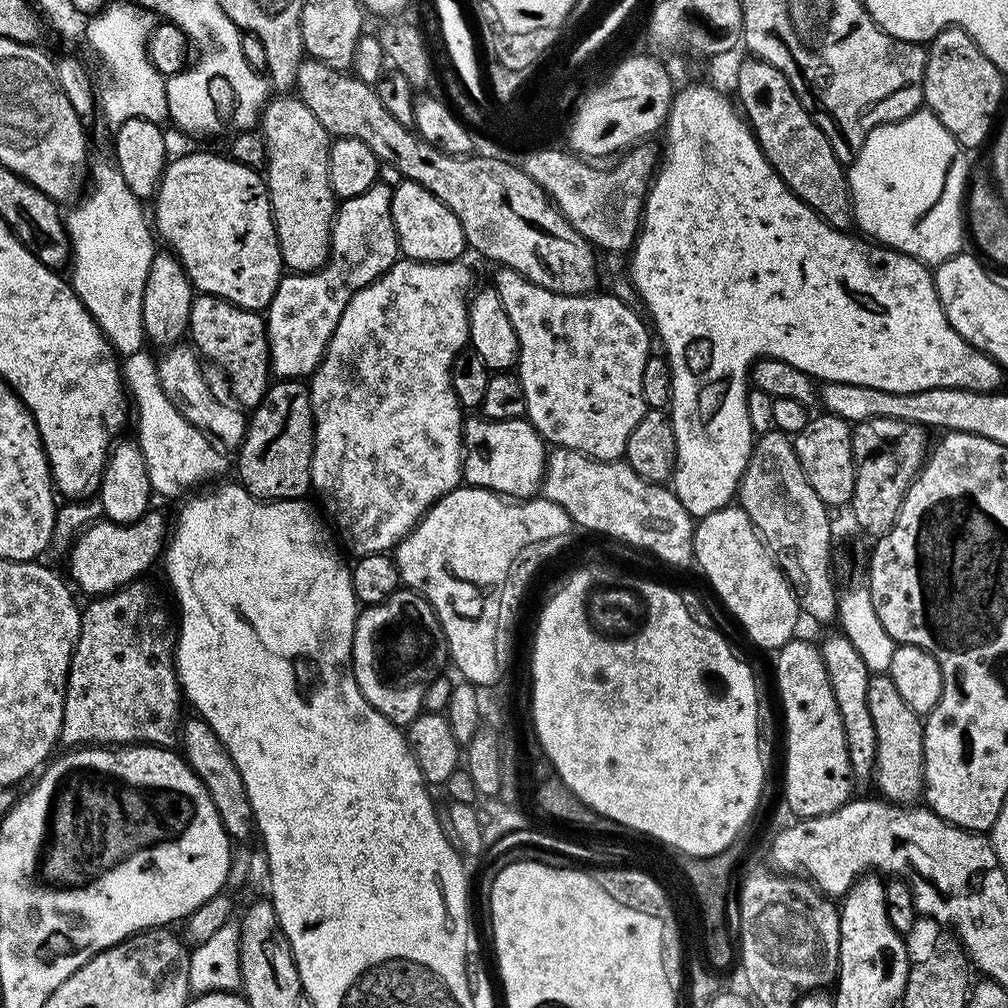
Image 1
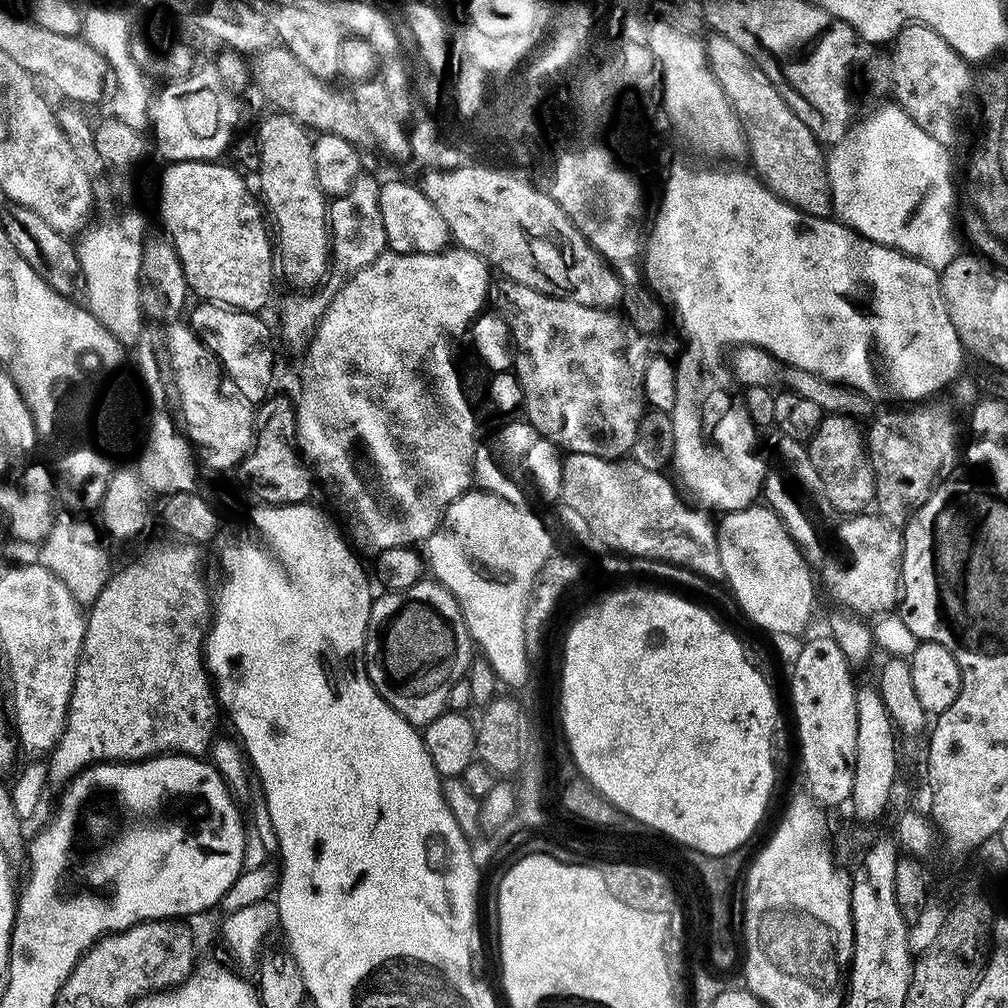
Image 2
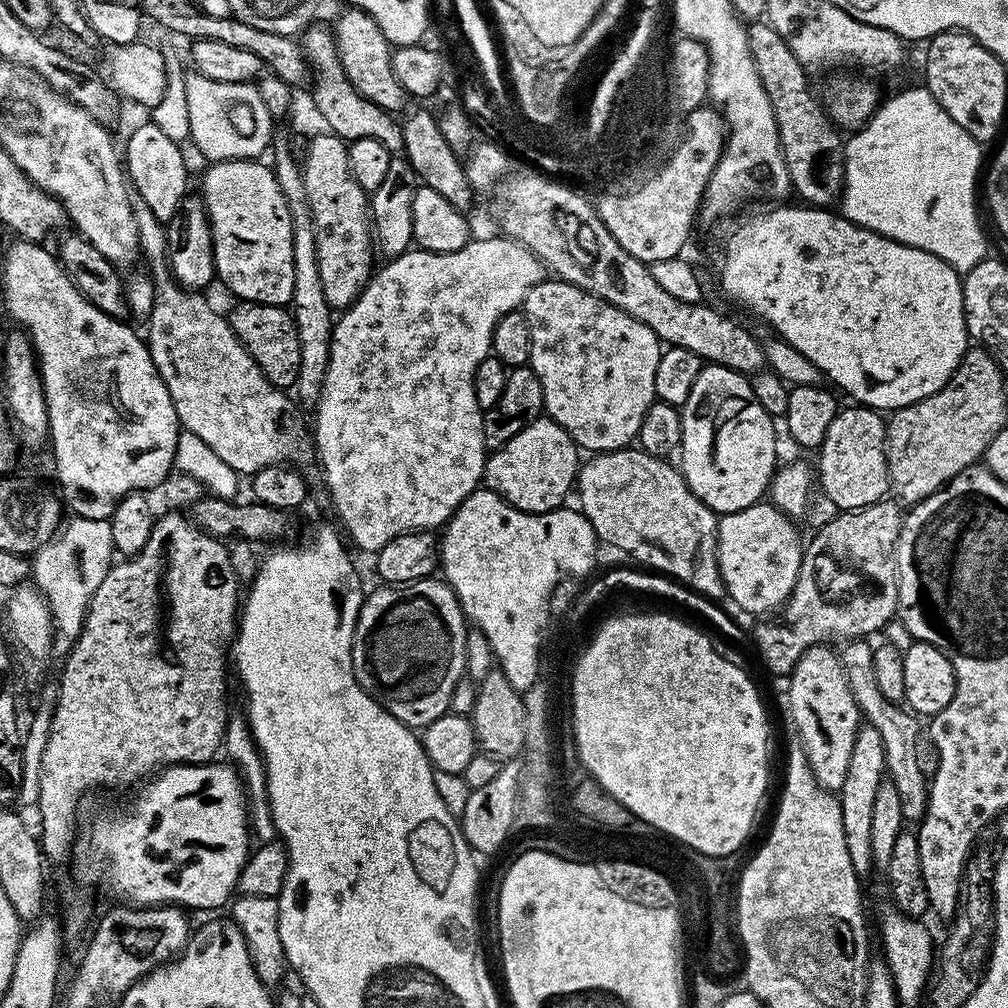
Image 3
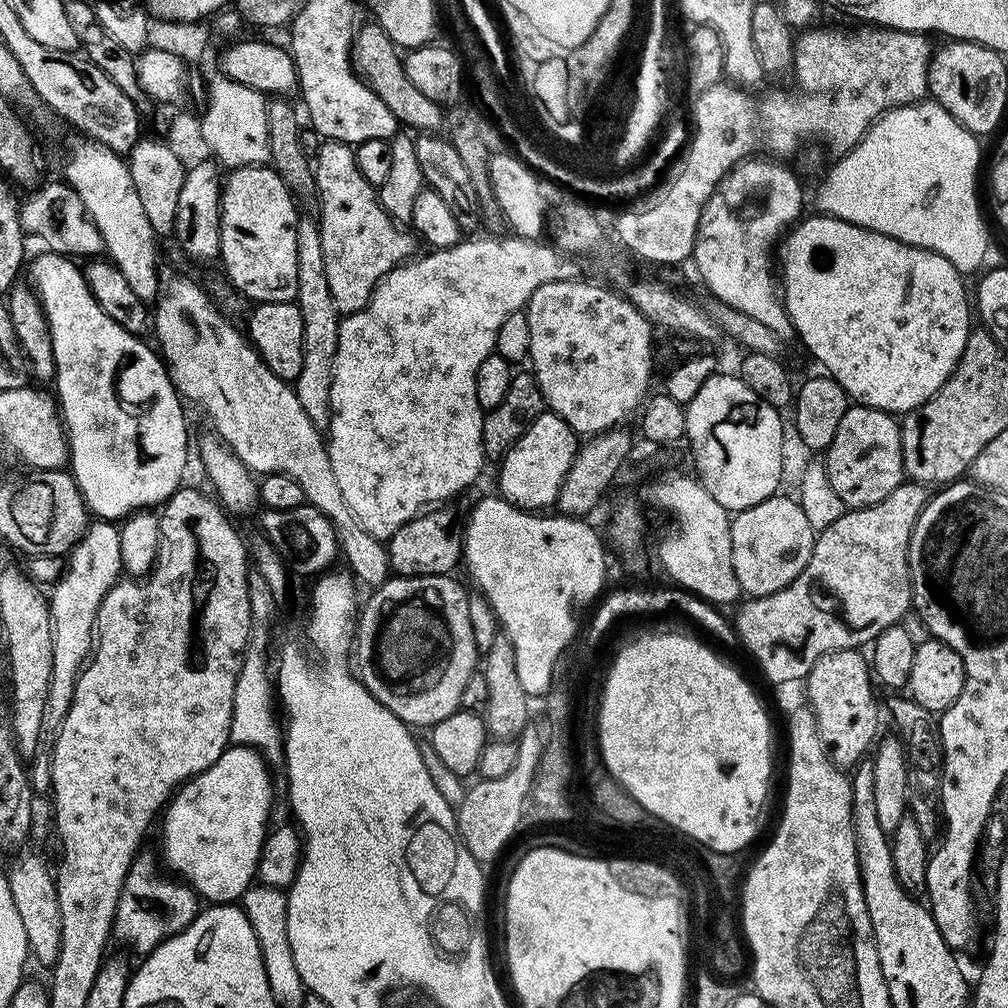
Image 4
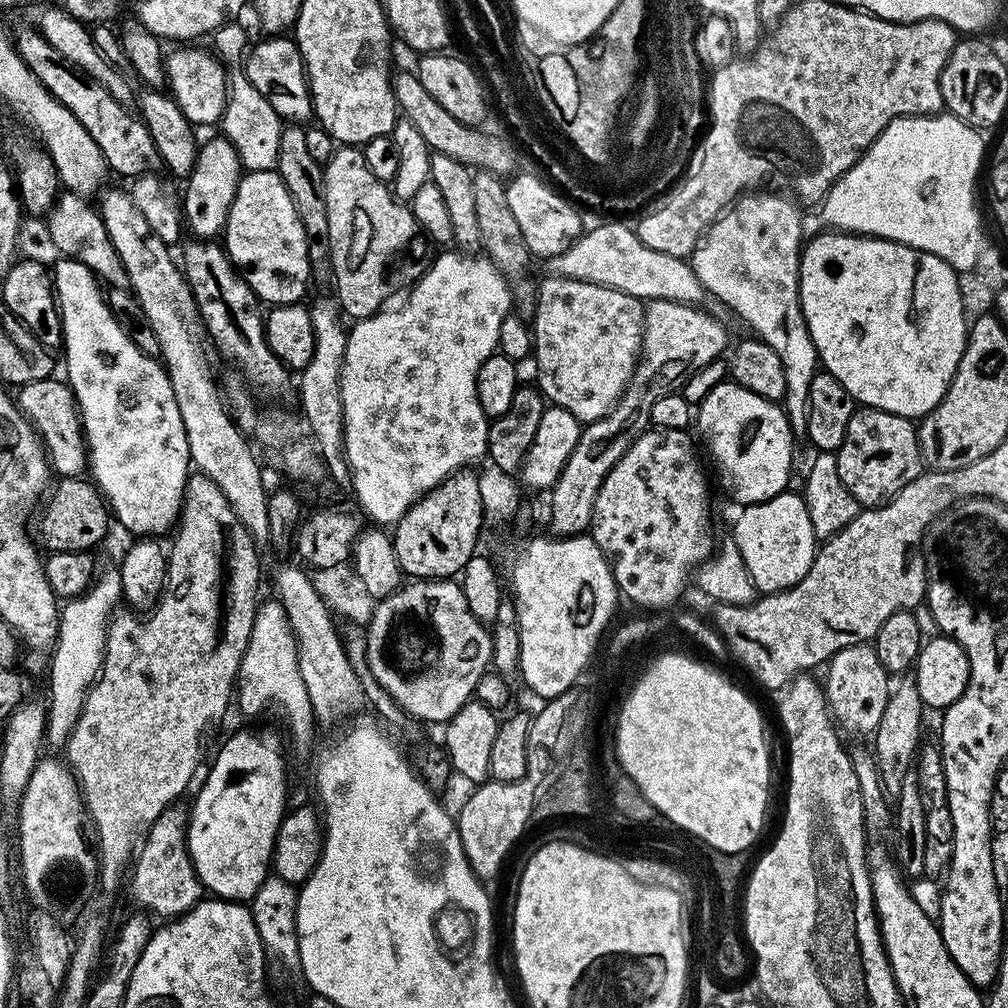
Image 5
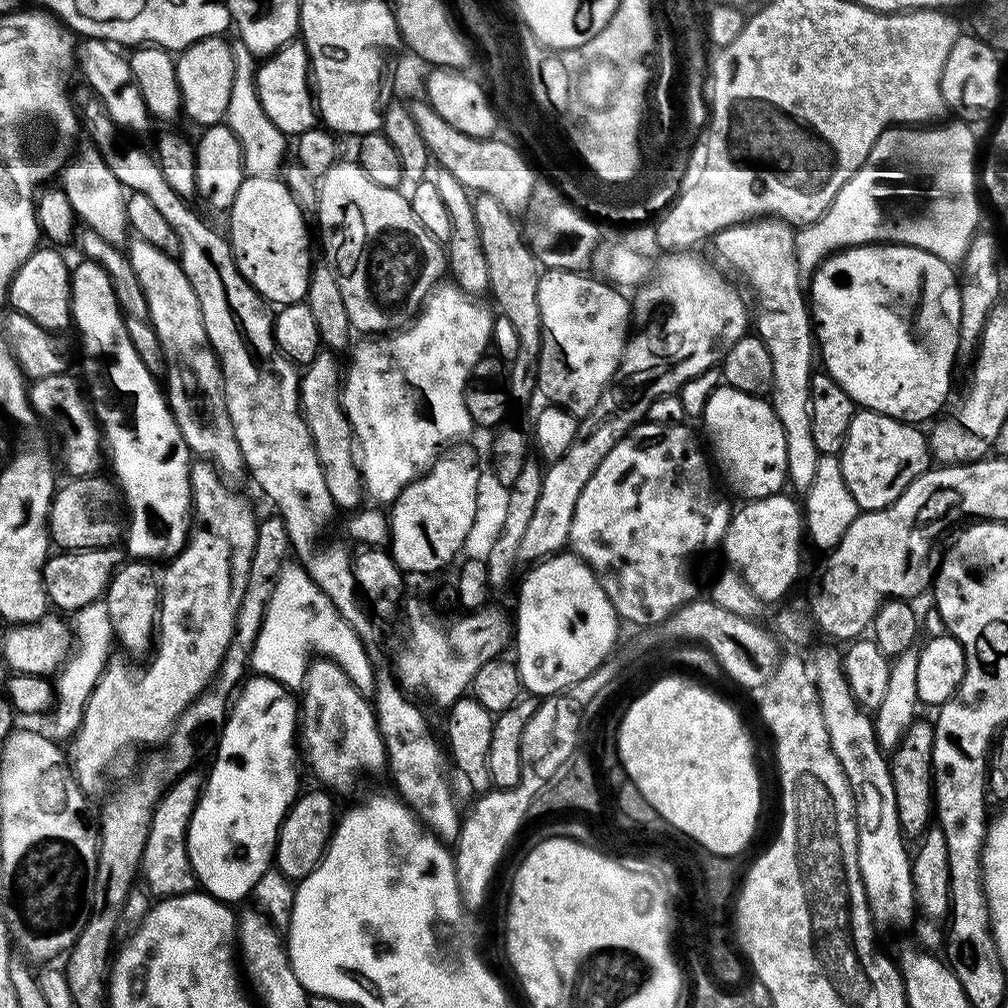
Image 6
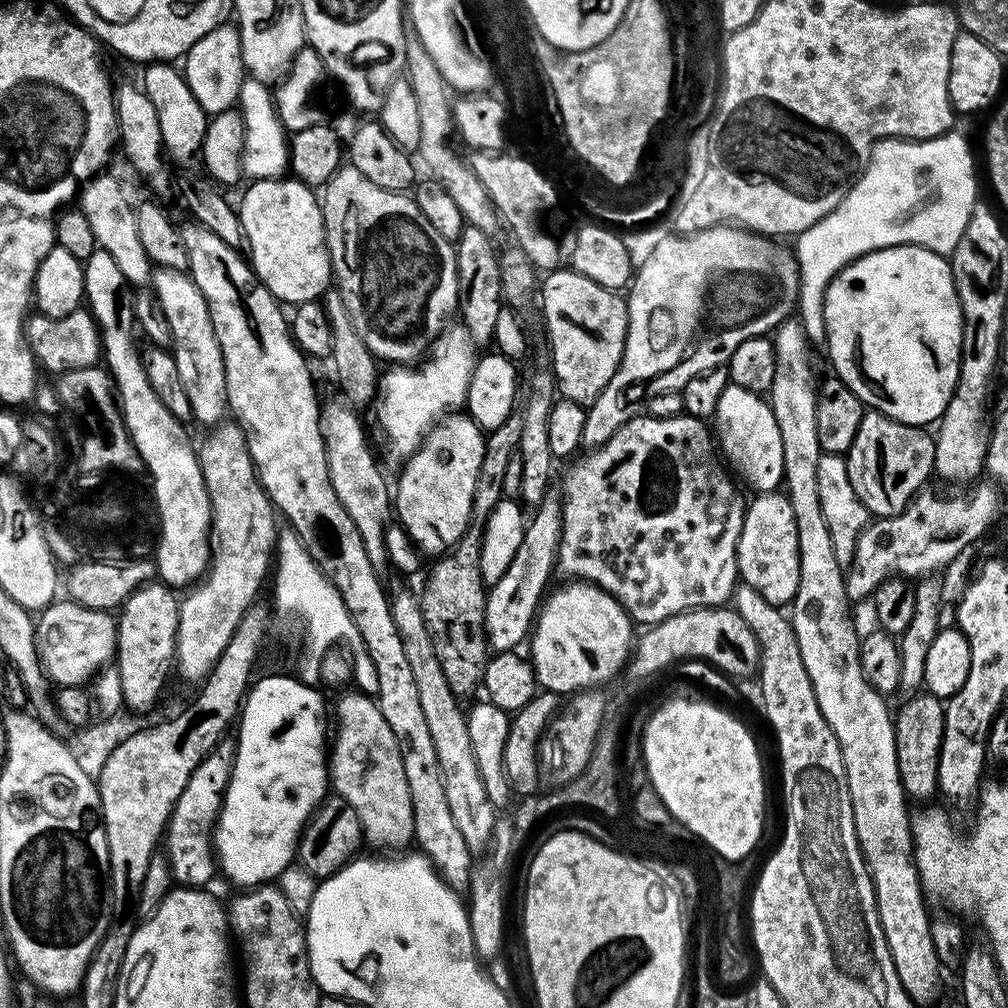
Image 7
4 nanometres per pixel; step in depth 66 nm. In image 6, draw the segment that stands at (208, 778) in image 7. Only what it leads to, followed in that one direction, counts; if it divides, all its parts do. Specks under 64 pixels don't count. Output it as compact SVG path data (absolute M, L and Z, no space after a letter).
M188 776L179 777L169 787L161 797L160 803L156 805L149 824L147 844L141 860L141 873L144 880L148 879L147 887L160 898L187 896L198 884L198 872L190 859L190 848L188 852L186 836L188 822L190 824L195 815L195 807L202 786L200 782L197 783L189 778Z

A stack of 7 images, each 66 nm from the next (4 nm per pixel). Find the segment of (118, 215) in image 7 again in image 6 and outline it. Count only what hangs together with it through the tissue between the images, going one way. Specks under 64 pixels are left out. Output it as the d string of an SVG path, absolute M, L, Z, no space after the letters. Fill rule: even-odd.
M95 147L84 148L75 157L74 163L63 173L62 186L68 193L75 215L85 220L91 231L117 246L123 245L124 231L129 231L126 189L104 164L104 159ZM73 167L73 168L72 168ZM72 168L72 169L71 169ZM69 171L69 172L68 172ZM68 172L68 173L67 173Z

